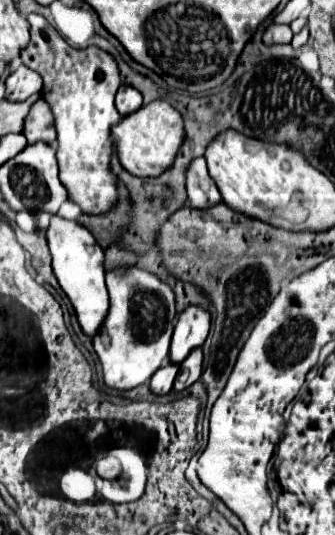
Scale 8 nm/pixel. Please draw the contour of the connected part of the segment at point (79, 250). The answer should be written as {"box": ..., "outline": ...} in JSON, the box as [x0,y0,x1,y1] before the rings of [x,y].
{"box":[46,215,110,339],"outline":[[[52,215],[46,235],[48,235],[50,253],[52,253],[54,275],[60,283],[62,291],[68,295],[84,335],[88,335],[92,339],[100,331],[100,325],[102,325],[102,321],[104,321],[104,317],[108,315],[108,309],[110,309],[108,289],[106,289],[106,283],[104,283],[104,265],[102,265],[104,263],[104,253],[102,253],[96,239],[92,237],[92,233],[86,227],[82,227],[76,221],[62,219],[58,215]]]}

